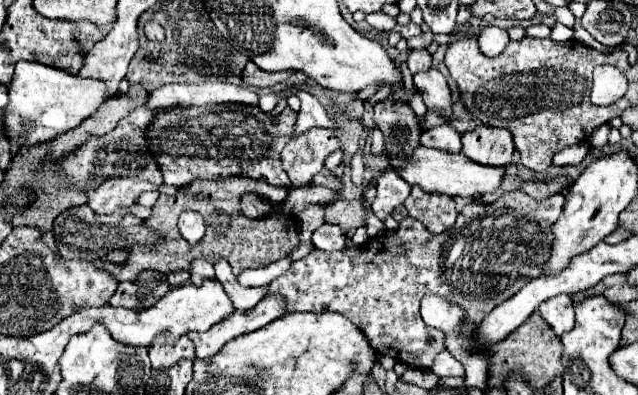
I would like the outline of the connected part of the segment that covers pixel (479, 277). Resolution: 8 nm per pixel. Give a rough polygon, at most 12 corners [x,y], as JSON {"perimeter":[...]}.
{"perimeter":[[564,195],[470,201],[452,231],[404,217],[358,255],[314,249],[268,283],[336,311],[370,347],[430,369],[542,275]]}

